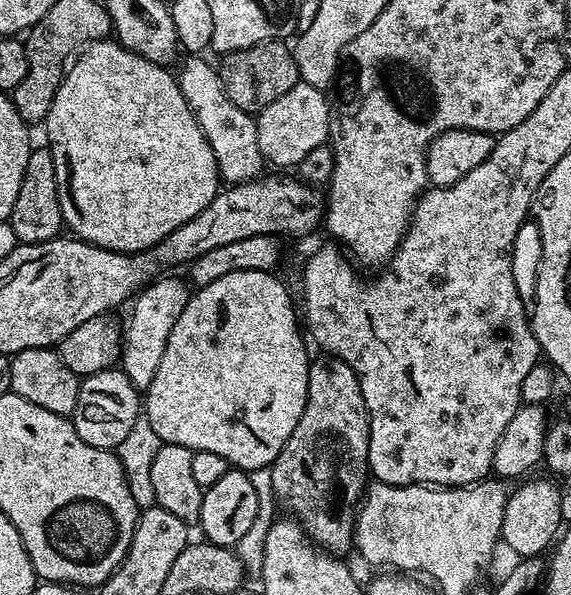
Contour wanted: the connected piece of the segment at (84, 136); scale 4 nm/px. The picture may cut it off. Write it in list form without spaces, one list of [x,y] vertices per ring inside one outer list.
[[[111,38],[89,43],[65,70],[46,120],[46,143],[54,157],[64,225],[75,238],[111,251],[145,251],[198,217],[221,190],[214,149],[182,97],[177,76],[168,71],[167,66],[146,61]]]

